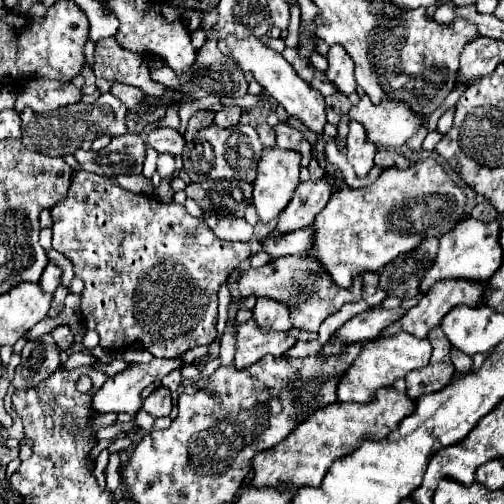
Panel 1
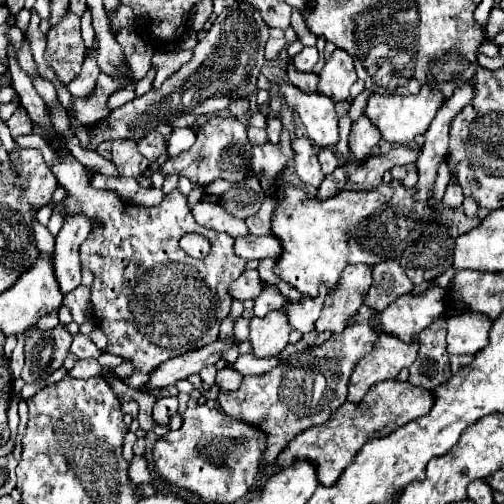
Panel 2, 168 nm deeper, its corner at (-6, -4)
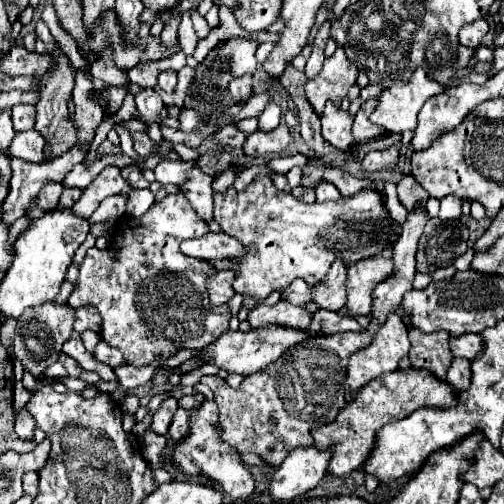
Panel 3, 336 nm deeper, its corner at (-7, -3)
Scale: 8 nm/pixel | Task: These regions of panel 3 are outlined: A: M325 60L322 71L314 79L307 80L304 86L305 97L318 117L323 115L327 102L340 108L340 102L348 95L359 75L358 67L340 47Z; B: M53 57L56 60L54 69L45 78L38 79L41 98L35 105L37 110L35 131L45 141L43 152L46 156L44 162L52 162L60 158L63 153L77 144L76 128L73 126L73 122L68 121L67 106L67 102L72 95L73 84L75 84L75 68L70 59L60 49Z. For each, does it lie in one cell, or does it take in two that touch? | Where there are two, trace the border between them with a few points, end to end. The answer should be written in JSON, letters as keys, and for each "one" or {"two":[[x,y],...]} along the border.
{"A":"one","B":"one"}

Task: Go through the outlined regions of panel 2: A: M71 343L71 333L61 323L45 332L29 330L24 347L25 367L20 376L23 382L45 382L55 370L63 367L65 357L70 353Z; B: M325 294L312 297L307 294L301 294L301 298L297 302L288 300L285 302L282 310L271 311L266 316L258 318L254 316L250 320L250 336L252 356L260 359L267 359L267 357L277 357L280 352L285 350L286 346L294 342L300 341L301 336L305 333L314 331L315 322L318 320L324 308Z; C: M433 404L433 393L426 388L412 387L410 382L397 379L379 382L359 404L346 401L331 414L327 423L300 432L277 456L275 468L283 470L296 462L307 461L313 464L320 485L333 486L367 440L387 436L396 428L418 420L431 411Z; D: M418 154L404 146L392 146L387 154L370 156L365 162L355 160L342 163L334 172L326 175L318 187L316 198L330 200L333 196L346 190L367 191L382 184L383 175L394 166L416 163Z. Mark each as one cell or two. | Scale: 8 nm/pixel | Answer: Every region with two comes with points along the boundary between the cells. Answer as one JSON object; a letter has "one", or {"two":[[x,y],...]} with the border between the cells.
{"A":"one","B":{"two":[[281,311],[286,316],[287,323],[301,335]]},"C":"one","D":"one"}

